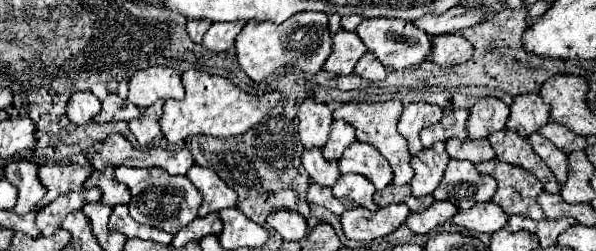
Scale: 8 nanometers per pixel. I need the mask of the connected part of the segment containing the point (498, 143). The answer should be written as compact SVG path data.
M501 130L501 132L495 132L491 134L489 138L489 144L493 146L497 158L501 162L507 162L507 164L513 164L513 166L519 166L519 168L525 168L527 172L535 174L543 188L549 190L549 194L559 194L561 186L559 182L555 180L553 172L549 170L549 166L535 154L535 150L531 148L531 144L521 138L519 134L511 132L511 130Z

